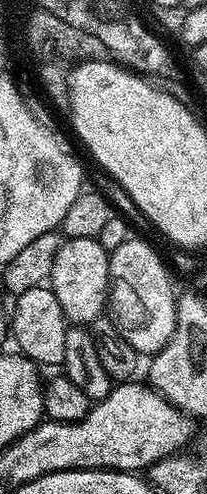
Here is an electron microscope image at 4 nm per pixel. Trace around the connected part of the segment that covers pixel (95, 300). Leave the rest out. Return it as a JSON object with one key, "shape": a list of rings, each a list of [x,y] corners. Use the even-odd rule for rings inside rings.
{"shape":[[[96,238],[64,239],[57,250],[57,258],[53,258],[53,270],[49,286],[61,302],[61,310],[72,325],[89,326],[98,316],[104,315],[109,304],[108,252],[100,246]]]}

